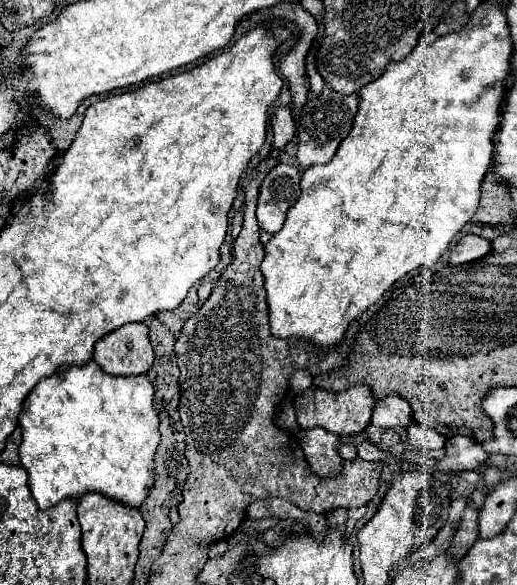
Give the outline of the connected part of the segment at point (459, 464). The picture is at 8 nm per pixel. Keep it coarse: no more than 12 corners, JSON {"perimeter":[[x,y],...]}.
{"perimeter":[[449,437],[437,461],[443,473],[475,471],[489,453],[469,437]]}

